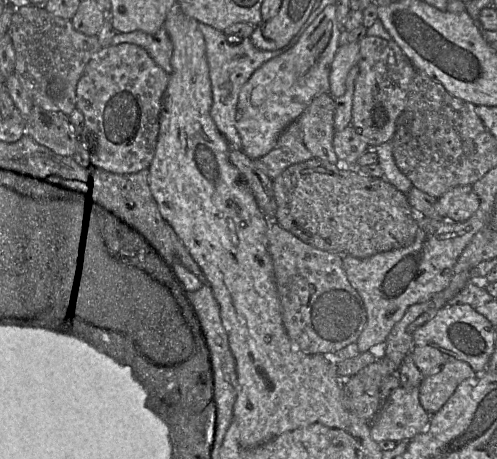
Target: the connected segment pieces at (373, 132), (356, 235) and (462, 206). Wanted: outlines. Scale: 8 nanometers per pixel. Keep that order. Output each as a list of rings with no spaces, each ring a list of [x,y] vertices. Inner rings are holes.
[[[366,36],[360,42],[359,73],[355,81],[351,125],[369,148],[390,142],[396,132],[397,122],[406,106],[410,84],[416,69],[396,42],[377,36]]]
[[[311,158],[305,162],[287,167],[272,180],[277,211],[274,221],[302,242],[319,250],[367,258],[381,252],[387,252],[409,246],[415,240],[418,223],[417,214],[410,206],[406,194],[384,178],[362,175],[357,168],[341,163]]]
[[[472,185],[456,186],[437,199],[436,209],[442,219],[463,222],[472,217],[480,205]]]

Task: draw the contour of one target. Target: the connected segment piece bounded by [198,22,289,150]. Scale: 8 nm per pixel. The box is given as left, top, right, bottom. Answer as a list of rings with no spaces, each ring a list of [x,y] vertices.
[[[198,23],[206,45],[206,58],[211,81],[212,105],[210,115],[219,132],[225,137],[232,149],[241,150],[242,142],[236,128],[236,113],[240,91],[252,74],[265,62],[285,53],[289,43],[281,49],[266,51],[254,46],[250,37],[228,41],[223,31],[207,24]]]

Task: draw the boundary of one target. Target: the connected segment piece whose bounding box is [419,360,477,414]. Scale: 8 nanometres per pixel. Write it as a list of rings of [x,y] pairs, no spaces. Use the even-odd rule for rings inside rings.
[[[451,360],[444,364],[438,371],[424,377],[419,386],[419,401],[429,414],[439,411],[455,392],[458,385],[469,378],[475,378],[476,372],[464,361]]]

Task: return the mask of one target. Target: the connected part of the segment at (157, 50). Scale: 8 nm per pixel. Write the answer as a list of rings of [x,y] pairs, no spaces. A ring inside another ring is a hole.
[[[164,26],[155,34],[147,34],[143,31],[117,33],[112,39],[111,45],[116,46],[121,43],[132,43],[142,47],[165,72],[168,74],[172,72],[170,61],[173,45]]]

